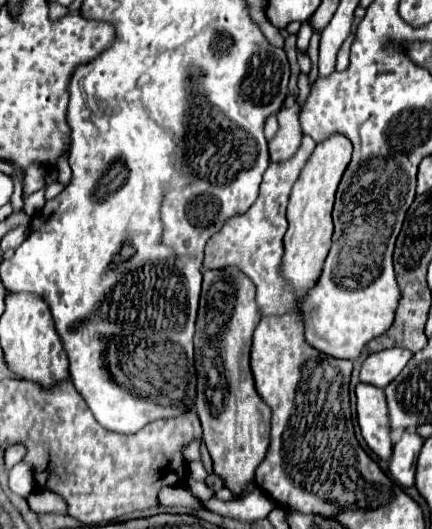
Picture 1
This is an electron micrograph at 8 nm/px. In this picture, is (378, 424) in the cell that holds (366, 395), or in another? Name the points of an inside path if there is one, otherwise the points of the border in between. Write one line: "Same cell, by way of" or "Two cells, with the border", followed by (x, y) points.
Same cell, by way of (371, 408)

